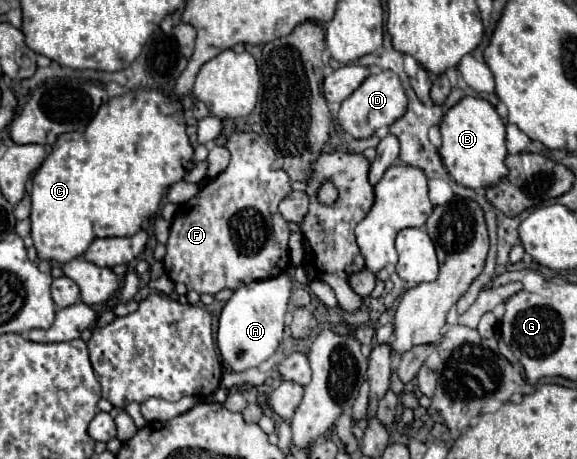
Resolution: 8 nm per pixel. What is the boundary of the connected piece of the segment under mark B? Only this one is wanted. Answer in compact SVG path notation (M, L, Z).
M465 96L455 106L451 106L441 120L441 136L443 144L439 148L439 154L447 172L457 184L467 188L485 188L497 184L503 176L507 176L503 162L507 156L505 124L487 100Z

